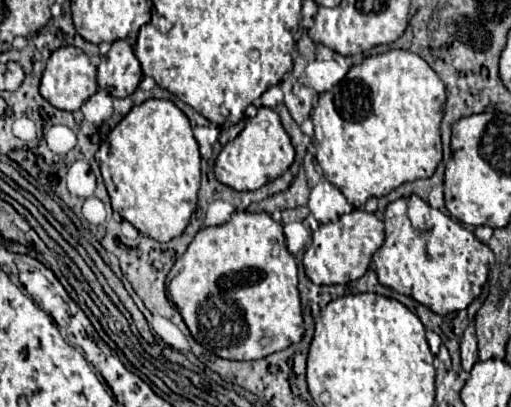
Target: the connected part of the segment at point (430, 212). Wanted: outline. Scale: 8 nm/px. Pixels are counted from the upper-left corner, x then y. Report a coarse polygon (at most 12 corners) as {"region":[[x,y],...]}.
{"region":[[417,194],[389,202],[383,286],[435,314],[481,294],[495,258]]}

